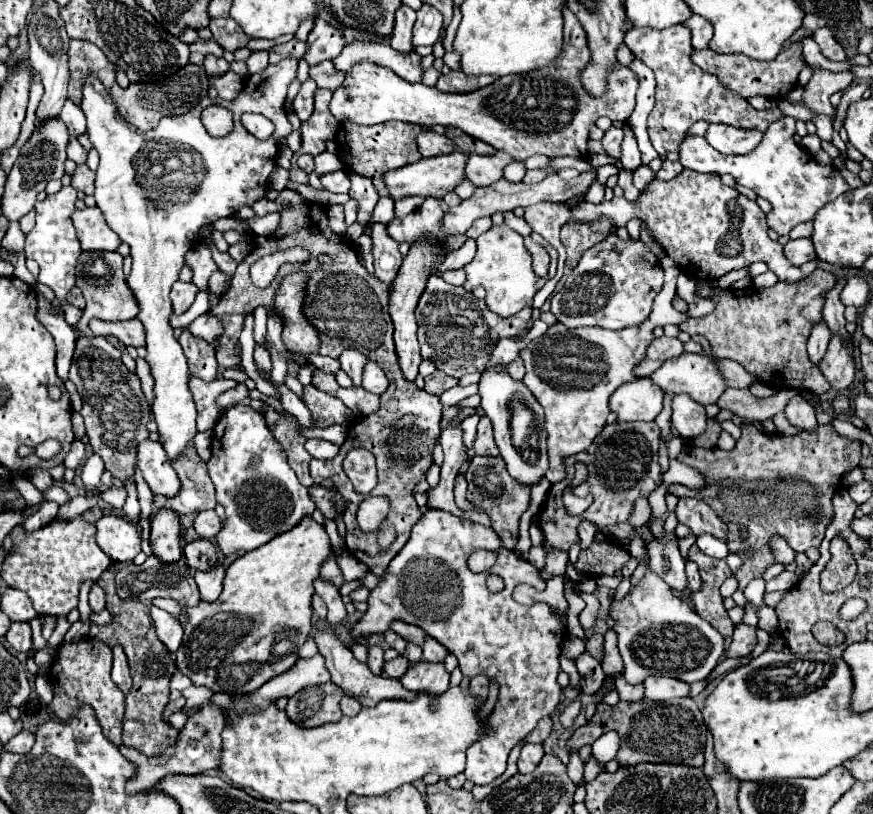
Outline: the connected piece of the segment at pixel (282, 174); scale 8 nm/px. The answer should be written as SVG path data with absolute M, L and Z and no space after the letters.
M274 168L274 172L270 174L270 184L272 184L272 188L276 188L276 190L284 190L286 188L286 184L288 184L288 172L284 170L284 168Z

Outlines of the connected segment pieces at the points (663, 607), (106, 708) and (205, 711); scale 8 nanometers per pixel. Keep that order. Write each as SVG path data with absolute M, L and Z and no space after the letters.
M648 568L640 584L620 602L612 602L608 614L616 620L618 648L624 660L624 678L640 684L646 676L670 676L682 682L704 680L720 656L724 656L724 636L704 622L692 606L673 595L664 580Z
M84 638L78 642L64 642L58 648L58 656L50 668L50 680L54 686L54 700L50 702L52 712L60 720L74 718L76 710L82 706L92 706L104 736L120 746L122 744L122 720L124 720L124 694L110 680L112 650L108 644L96 638Z
M206 702L200 706L198 712L194 712L186 726L180 730L176 744L162 756L144 756L138 750L126 748L124 744L120 746L120 752L124 758L128 758L134 766L136 766L136 776L132 776L126 782L126 792L134 794L141 790L150 788L154 782L160 780L160 776L164 774L202 774L210 768L218 768L218 746L222 746L222 738L220 732L224 728L224 710L212 702Z

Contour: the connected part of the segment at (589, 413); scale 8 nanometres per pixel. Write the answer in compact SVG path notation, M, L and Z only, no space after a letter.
M667 255L660 260L660 265L664 268L663 288L654 299L650 316L640 326L616 332L600 326L570 330L562 322L556 322L544 336L520 350L526 366L524 382L534 392L546 414L544 428L548 432L550 466L544 476L550 484L564 478L562 458L586 450L602 432L610 414L608 398L612 392L624 382L638 380L634 368L646 358L646 348L654 340L654 329L668 324L679 325L688 318L687 312L675 311L670 304L680 267Z

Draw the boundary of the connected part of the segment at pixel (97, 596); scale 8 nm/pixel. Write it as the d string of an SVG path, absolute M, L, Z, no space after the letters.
M92 584L92 588L90 588L90 608L92 608L92 612L96 612L96 614L106 608L104 590L102 590L98 584Z

